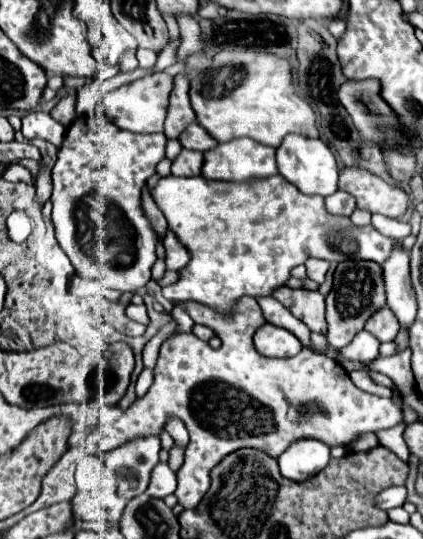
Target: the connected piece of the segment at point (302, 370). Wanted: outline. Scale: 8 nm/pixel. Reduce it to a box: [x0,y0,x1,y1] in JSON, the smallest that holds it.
[85,296,403,510]

